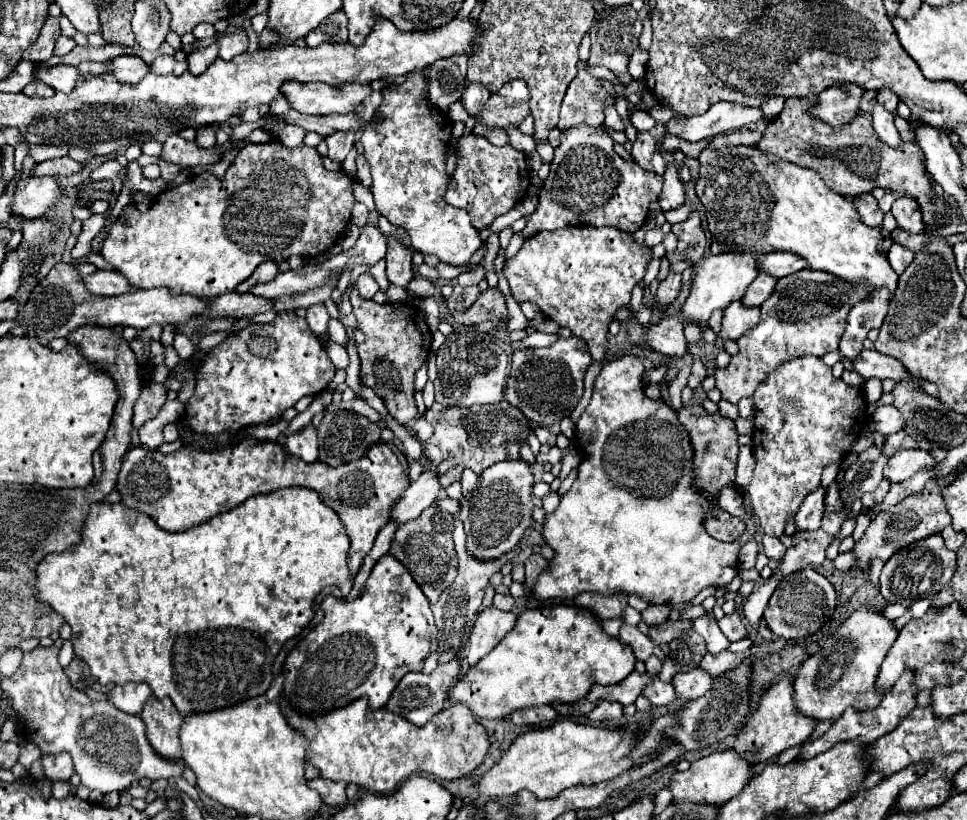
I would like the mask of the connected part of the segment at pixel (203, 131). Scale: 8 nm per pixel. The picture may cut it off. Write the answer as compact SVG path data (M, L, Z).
M198 128L196 142L198 142L202 148L214 148L214 146L216 146L216 134L214 134L214 130L212 130L212 128Z

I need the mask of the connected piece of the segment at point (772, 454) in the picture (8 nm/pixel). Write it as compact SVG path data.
M796 356L788 362L782 362L776 370L772 370L764 382L754 392L754 426L752 448L756 458L754 478L748 486L748 494L754 504L754 514L764 534L780 538L788 520L794 520L802 500L820 484L822 468L840 462L858 440L858 436L866 430L866 400L860 388L844 384L840 378L832 376L832 368L814 366L814 358Z

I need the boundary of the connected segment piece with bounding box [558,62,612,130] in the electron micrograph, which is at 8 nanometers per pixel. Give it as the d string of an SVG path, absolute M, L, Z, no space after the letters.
M578 62L578 76L570 82L562 110L560 110L560 122L558 128L566 130L580 122L586 122L590 126L600 126L604 122L602 108L612 102L612 96L604 92L596 78L592 78L586 70L586 62Z

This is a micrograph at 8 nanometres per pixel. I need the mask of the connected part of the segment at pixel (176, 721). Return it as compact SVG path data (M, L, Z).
M150 696L140 718L146 724L146 736L150 746L162 756L180 760L182 748L180 748L180 726L184 718L180 712L176 712L176 706L168 702L168 698L158 700L156 696Z

